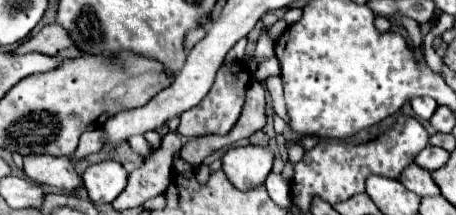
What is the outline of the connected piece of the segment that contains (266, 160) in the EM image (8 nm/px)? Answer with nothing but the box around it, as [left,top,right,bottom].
[222,146,274,190]

